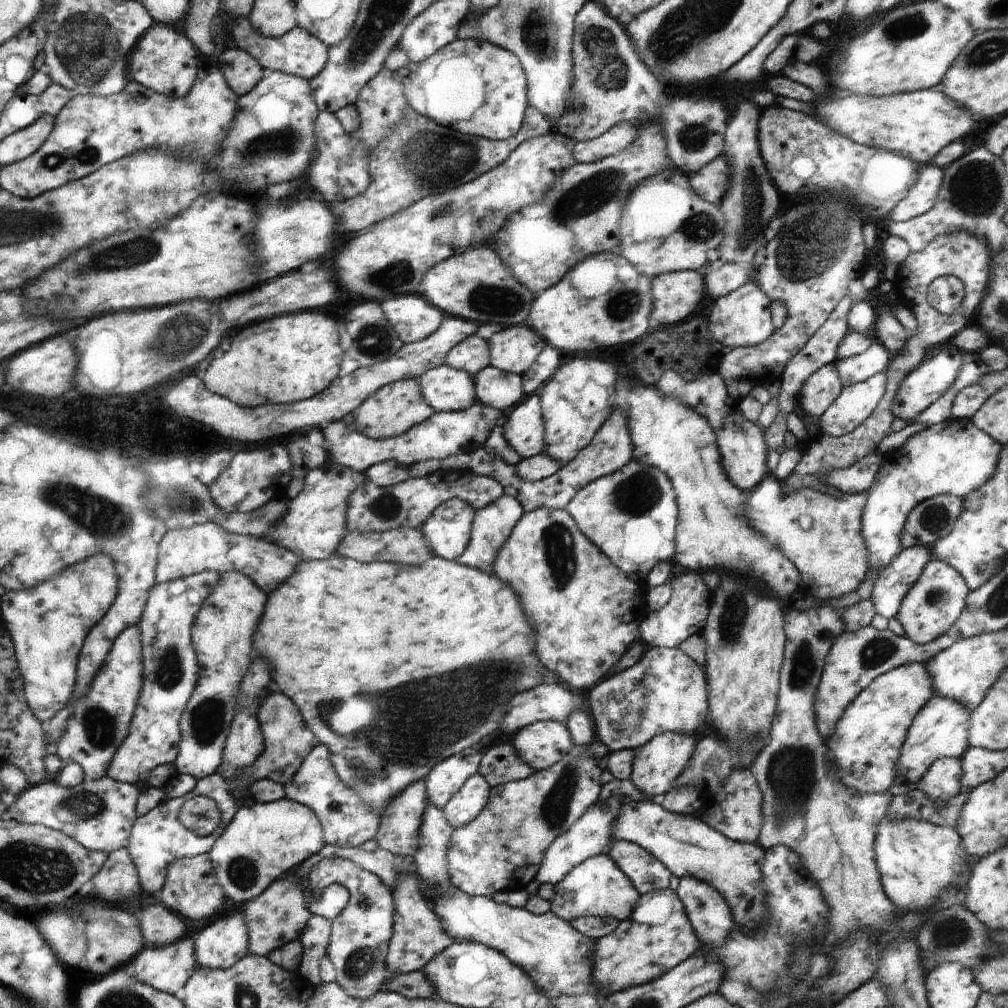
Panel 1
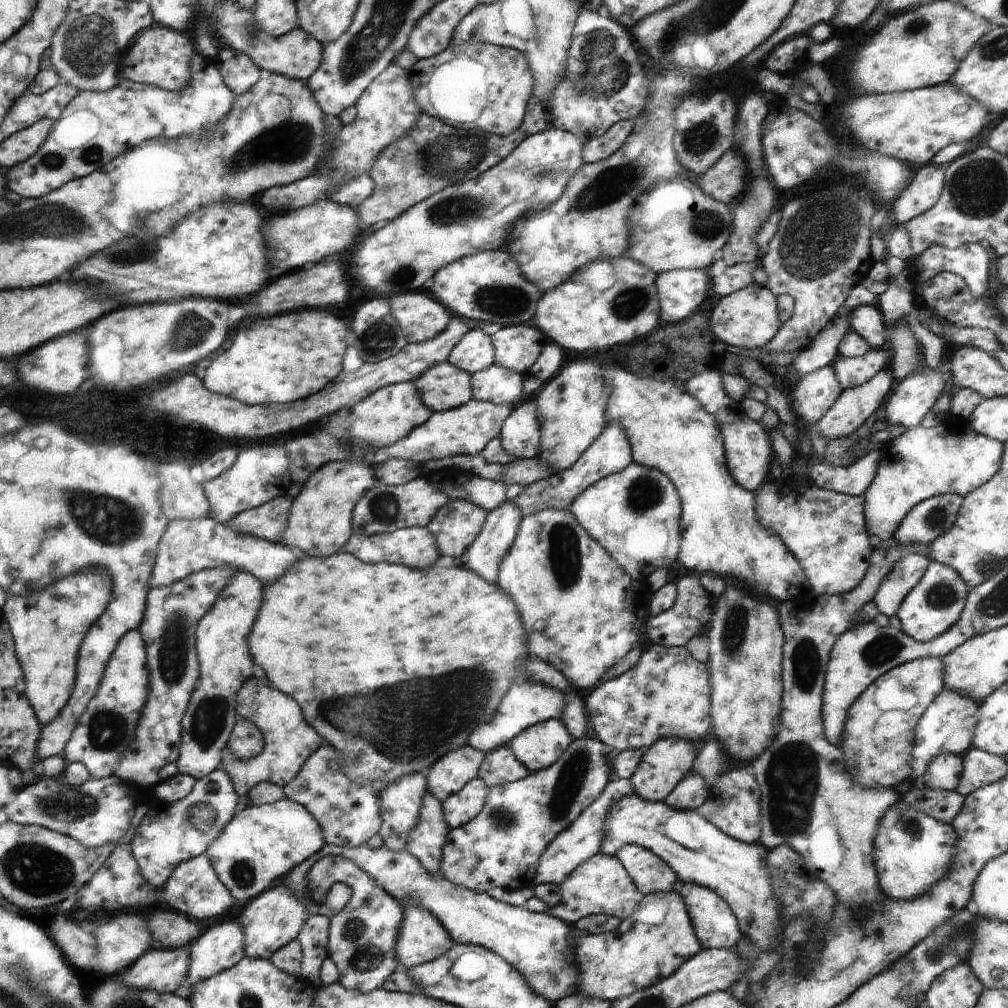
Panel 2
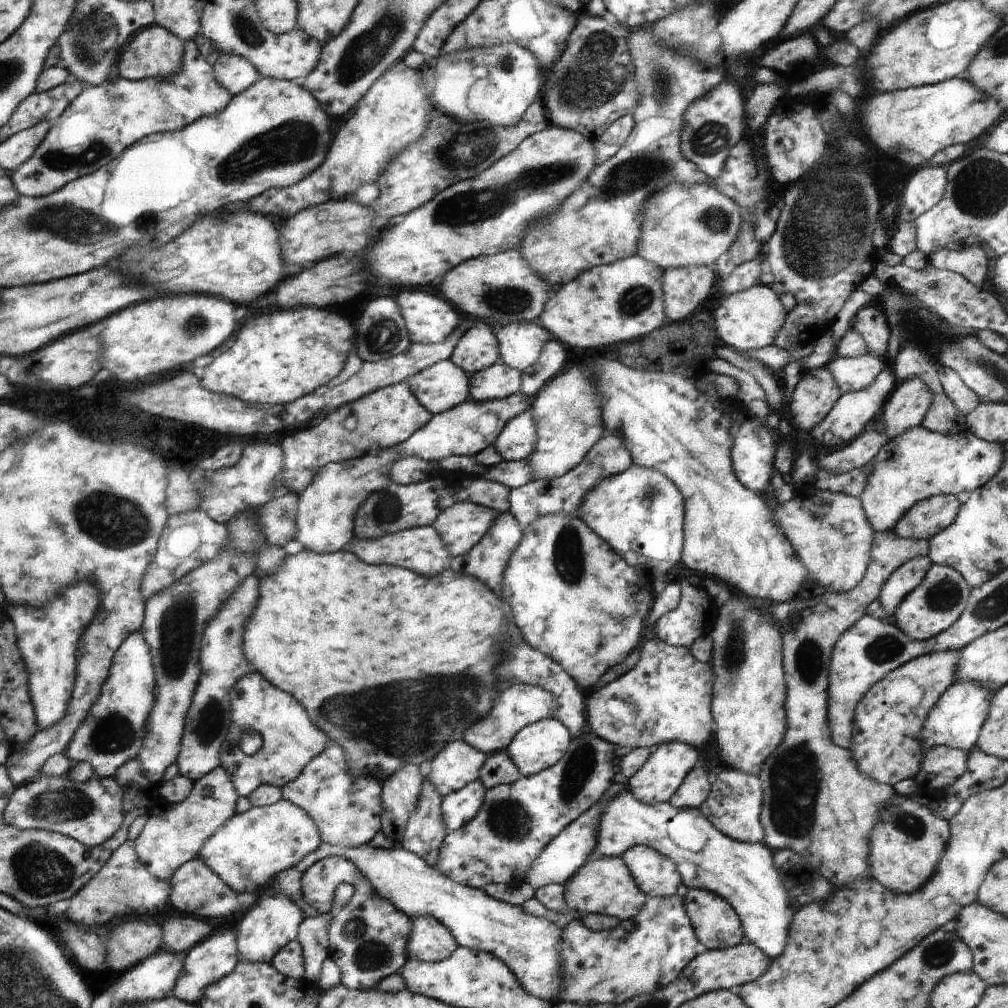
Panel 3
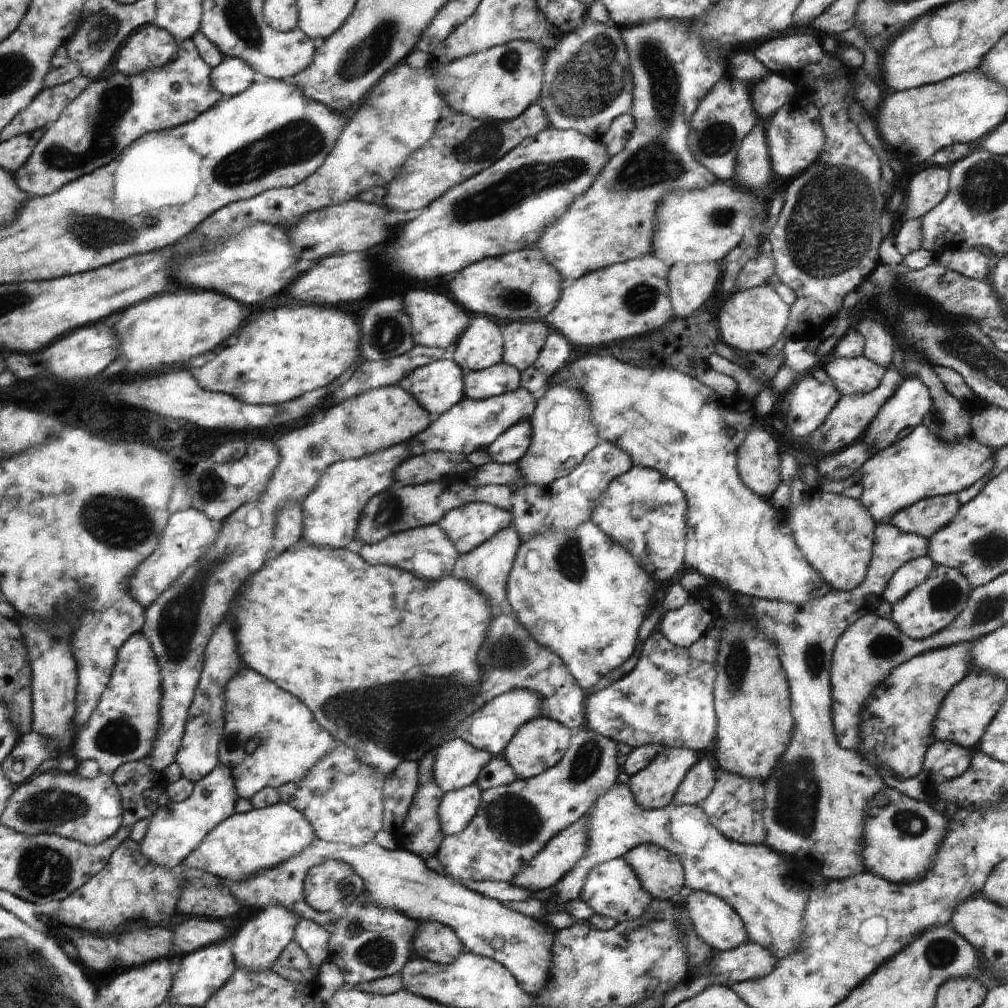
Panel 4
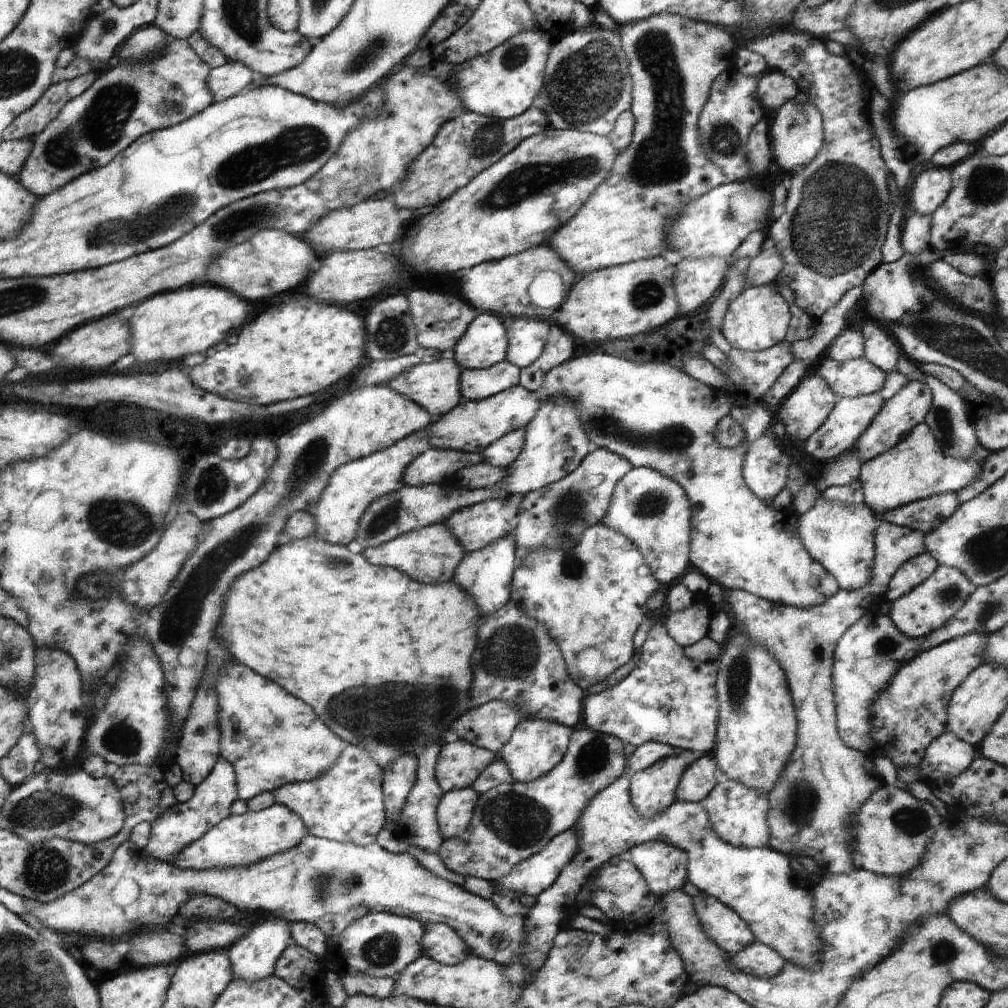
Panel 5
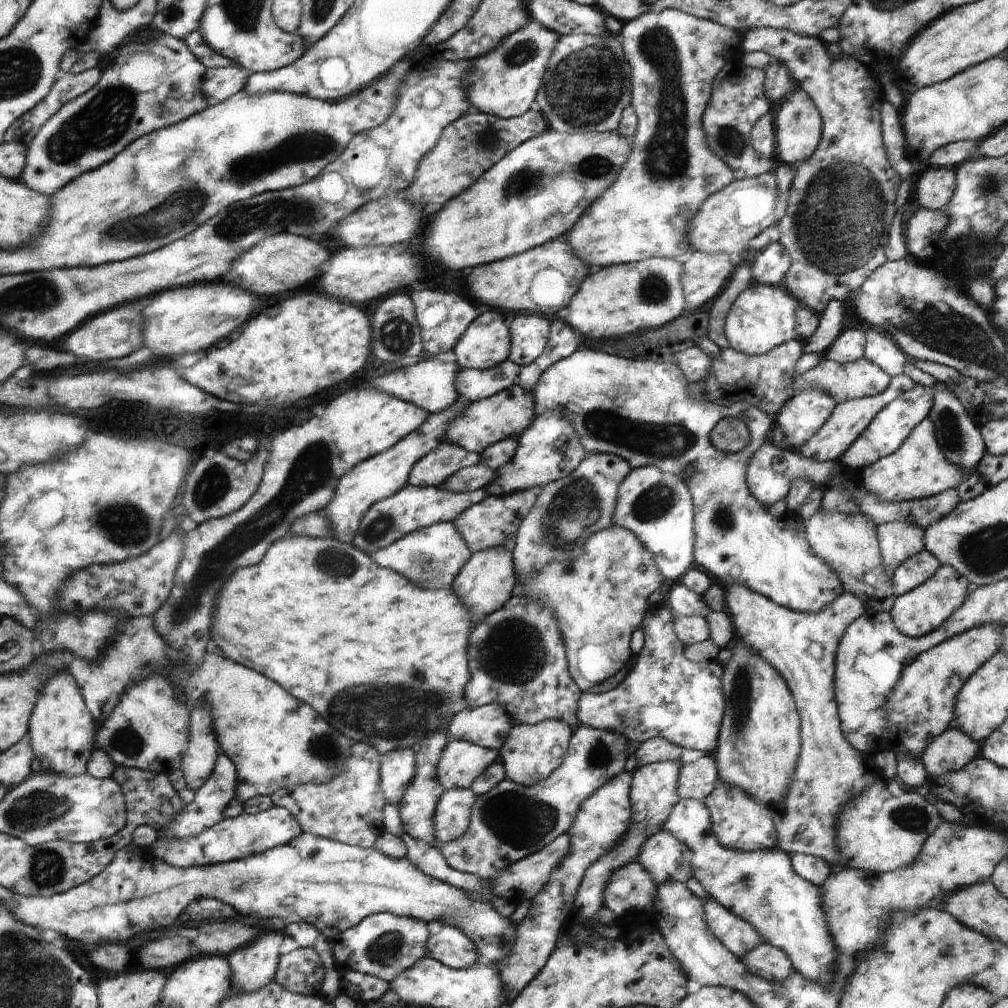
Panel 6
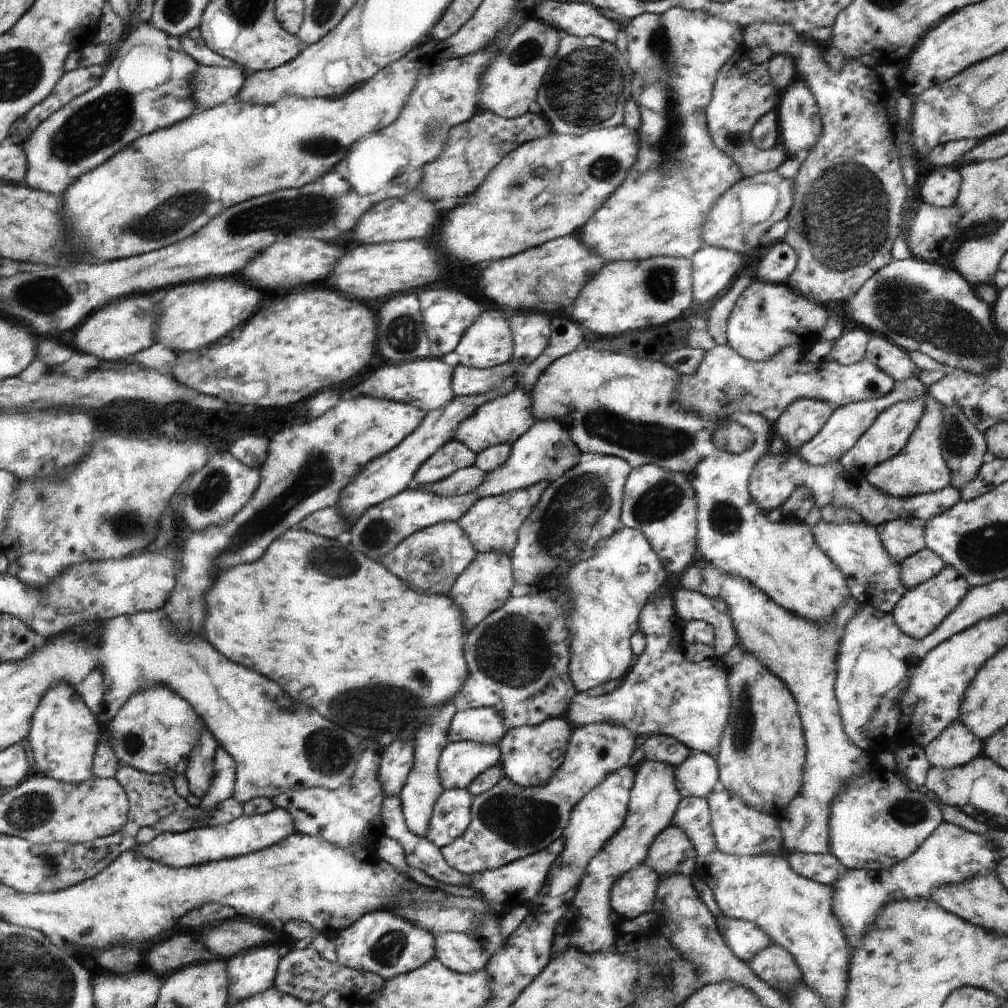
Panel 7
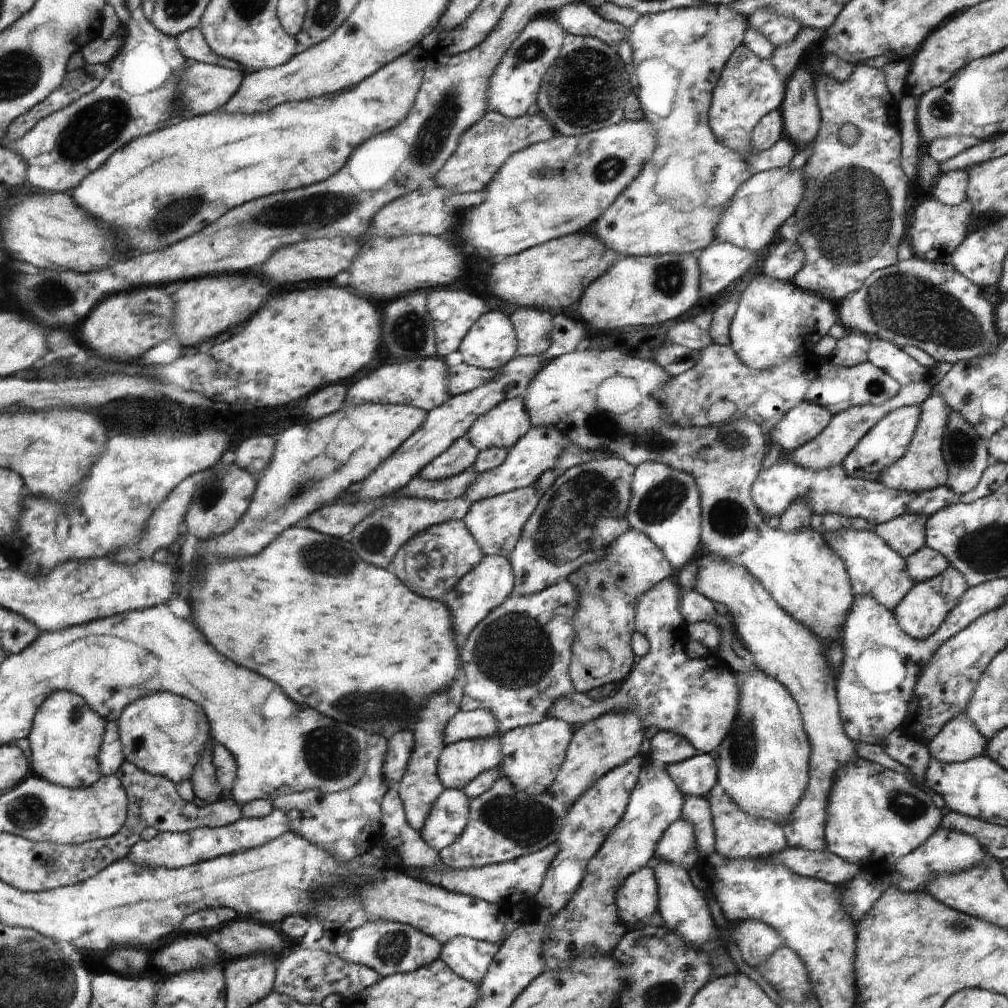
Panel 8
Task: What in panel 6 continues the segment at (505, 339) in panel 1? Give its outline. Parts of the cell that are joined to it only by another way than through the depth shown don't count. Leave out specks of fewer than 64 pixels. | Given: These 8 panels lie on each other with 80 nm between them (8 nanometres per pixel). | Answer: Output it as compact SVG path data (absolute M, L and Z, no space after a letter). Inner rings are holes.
M528 313L517 314L510 324L511 346L508 360L518 367L531 364L548 343L551 319Z

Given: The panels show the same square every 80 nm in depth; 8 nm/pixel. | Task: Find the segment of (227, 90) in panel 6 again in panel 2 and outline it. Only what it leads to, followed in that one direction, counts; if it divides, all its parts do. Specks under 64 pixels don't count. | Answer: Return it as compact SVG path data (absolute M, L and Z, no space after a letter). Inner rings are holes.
M227 47L219 49L217 55L218 71L234 95L248 93L260 81L261 68L249 55Z

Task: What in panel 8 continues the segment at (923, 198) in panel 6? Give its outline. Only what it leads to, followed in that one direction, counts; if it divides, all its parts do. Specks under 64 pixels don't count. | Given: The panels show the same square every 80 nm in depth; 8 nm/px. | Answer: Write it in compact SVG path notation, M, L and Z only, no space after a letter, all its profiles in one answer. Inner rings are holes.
M968 170L941 172L929 196L942 204L954 206L967 199Z

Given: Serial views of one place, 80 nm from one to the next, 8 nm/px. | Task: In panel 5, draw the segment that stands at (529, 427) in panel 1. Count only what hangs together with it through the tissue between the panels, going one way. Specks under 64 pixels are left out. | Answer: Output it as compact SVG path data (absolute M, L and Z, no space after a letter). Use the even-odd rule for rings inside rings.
M526 428L504 434L498 438L497 442L483 451L485 463L499 468L507 468L518 458L518 454L521 454L524 440L526 440Z

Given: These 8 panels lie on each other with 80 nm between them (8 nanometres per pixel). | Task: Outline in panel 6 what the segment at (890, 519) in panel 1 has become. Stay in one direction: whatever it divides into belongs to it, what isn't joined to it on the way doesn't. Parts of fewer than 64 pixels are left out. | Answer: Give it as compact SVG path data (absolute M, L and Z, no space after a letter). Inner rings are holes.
M924 418L898 450L889 456L884 456L864 468L862 487L866 492L876 496L882 502L906 502L936 496L949 489L956 489L962 482L967 471L951 464L940 451L935 440L935 432L930 418Z

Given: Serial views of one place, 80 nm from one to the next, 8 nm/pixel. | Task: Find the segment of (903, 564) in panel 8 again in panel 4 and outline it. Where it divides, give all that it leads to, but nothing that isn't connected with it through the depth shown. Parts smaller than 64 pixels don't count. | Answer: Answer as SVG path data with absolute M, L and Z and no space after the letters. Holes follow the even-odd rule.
M816 487L810 492L808 502L790 506L786 512L796 545L832 589L852 591L864 582L877 524L859 499L826 493Z

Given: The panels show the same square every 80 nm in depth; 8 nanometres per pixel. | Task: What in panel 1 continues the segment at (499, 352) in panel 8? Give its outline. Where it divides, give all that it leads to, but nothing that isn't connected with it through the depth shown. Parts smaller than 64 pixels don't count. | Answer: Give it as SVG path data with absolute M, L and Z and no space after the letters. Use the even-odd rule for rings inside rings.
M474 334L460 345L454 346L448 355L448 365L475 376L490 365L490 350L485 340Z

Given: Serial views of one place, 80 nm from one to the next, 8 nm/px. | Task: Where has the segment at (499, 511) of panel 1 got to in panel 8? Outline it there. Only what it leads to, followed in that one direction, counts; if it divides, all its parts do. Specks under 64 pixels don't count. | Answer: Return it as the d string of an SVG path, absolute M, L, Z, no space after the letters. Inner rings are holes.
M484 555L473 570L461 578L456 588L443 598L452 612L453 634L456 636L458 648L465 644L476 624L510 596L514 585L510 561L501 556Z

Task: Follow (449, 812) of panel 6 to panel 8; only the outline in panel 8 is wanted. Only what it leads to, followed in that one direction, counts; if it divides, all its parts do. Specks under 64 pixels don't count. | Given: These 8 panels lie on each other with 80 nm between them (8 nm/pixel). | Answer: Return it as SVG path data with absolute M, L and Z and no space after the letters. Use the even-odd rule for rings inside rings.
M445 789L419 832L424 842L440 852L457 841L469 819L469 802L463 790Z

